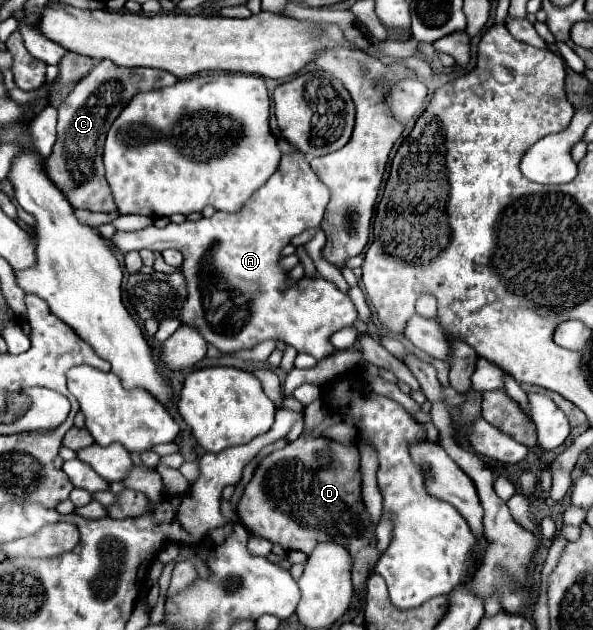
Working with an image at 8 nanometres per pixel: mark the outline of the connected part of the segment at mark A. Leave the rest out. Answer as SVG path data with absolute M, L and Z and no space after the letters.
M294 151L288 155L282 155L276 173L252 193L252 197L244 203L244 207L238 213L220 213L216 211L212 217L202 217L200 221L184 221L180 225L170 223L166 227L150 225L140 231L116 231L112 237L112 243L128 253L128 251L164 251L164 249L178 249L184 255L182 263L182 275L186 277L188 285L188 297L182 307L180 319L184 323L190 323L198 327L202 337L214 345L222 353L236 353L242 349L252 349L254 345L276 339L290 343L296 347L298 353L308 353L316 361L322 361L336 353L334 345L330 343L330 337L340 331L342 327L354 325L362 335L368 331L364 323L358 321L358 313L354 309L354 303L348 295L340 293L334 283L326 279L302 279L302 285L290 285L286 273L280 271L278 259L284 245L290 243L290 239L304 229L316 229L322 223L326 203L330 199L330 191L320 179L314 175L314 171L308 165L308 159L304 153Z

